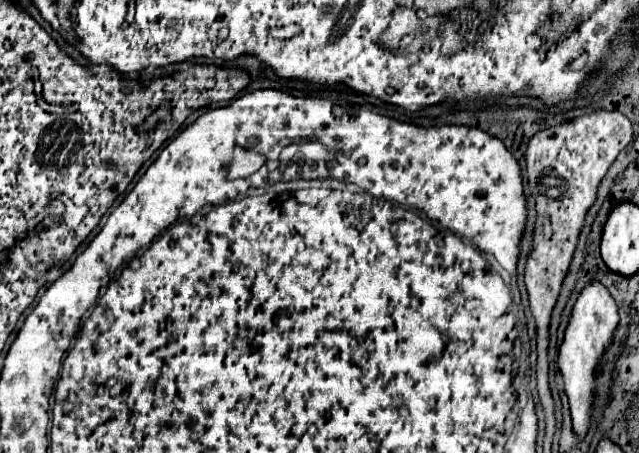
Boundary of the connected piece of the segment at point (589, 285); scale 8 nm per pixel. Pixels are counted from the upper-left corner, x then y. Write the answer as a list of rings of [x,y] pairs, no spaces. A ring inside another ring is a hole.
[[[597,279],[587,281],[573,305],[563,343],[559,347],[559,357],[557,357],[557,365],[563,375],[563,383],[565,383],[565,393],[569,397],[569,405],[571,405],[575,433],[579,437],[583,437],[589,427],[589,407],[593,401],[593,387],[595,387],[595,375],[593,375],[595,365],[597,365],[605,345],[611,341],[617,321],[619,321],[617,305],[615,305],[613,297],[609,295],[607,287]]]

